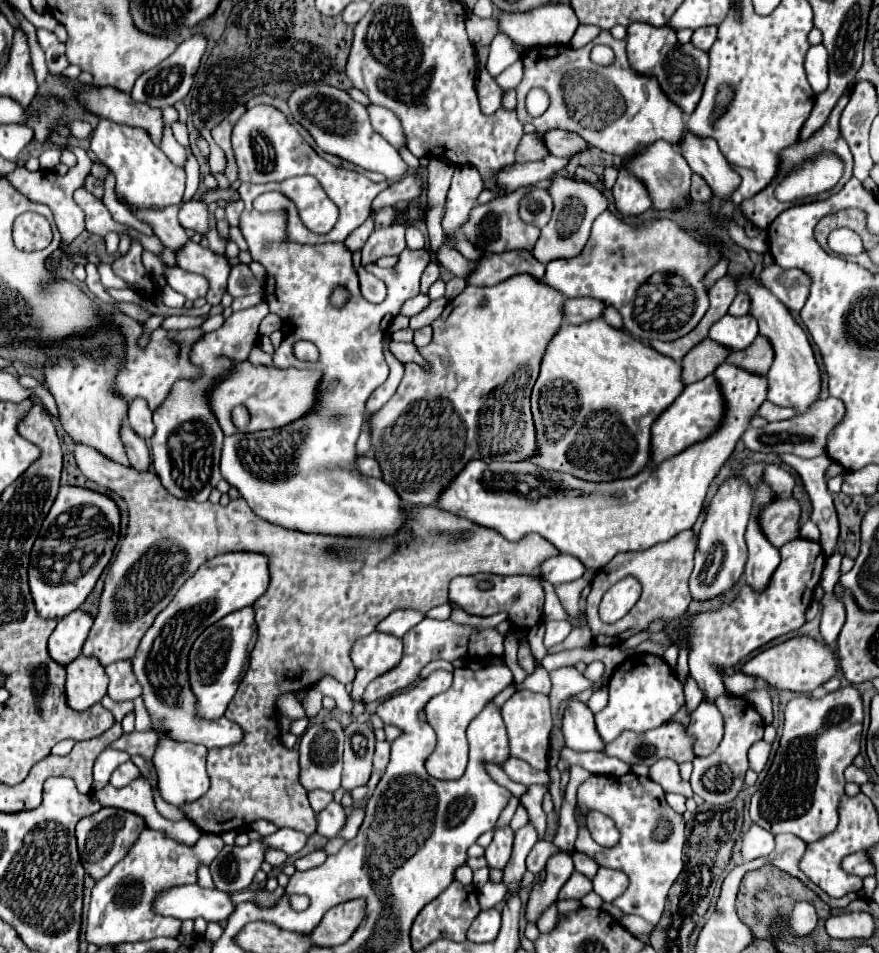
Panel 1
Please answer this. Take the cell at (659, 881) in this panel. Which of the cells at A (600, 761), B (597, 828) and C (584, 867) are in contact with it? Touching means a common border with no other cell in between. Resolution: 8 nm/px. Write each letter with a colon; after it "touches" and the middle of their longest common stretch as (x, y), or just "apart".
A: touches (611, 774)
B: touches (612, 820)
C: touches (588, 856)

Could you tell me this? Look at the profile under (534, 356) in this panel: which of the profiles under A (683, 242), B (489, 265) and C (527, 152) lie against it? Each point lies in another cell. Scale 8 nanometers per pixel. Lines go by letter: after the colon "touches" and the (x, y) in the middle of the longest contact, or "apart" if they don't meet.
A: touches (555, 289)
B: touches (507, 280)
C: apart

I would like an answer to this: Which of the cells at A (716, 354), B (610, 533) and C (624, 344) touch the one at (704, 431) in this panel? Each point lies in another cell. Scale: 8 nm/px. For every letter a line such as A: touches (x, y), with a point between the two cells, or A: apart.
A: touches (699, 379)
B: touches (709, 434)
C: touches (655, 420)

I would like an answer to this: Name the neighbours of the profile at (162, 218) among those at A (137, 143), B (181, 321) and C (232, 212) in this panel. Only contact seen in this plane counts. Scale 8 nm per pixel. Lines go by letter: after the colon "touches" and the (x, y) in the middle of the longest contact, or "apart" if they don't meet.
A: touches (157, 208)
B: apart
C: apart

